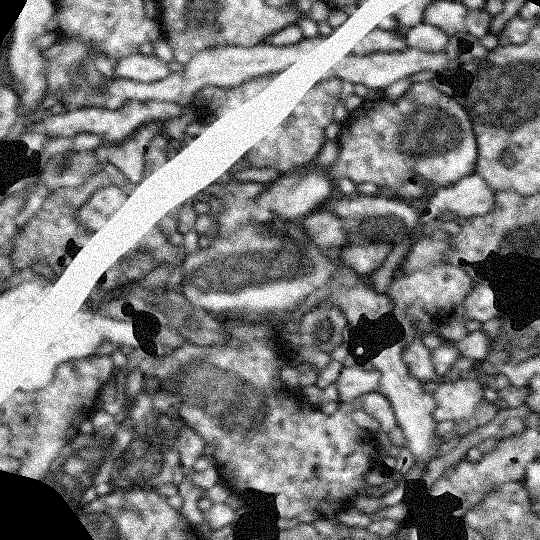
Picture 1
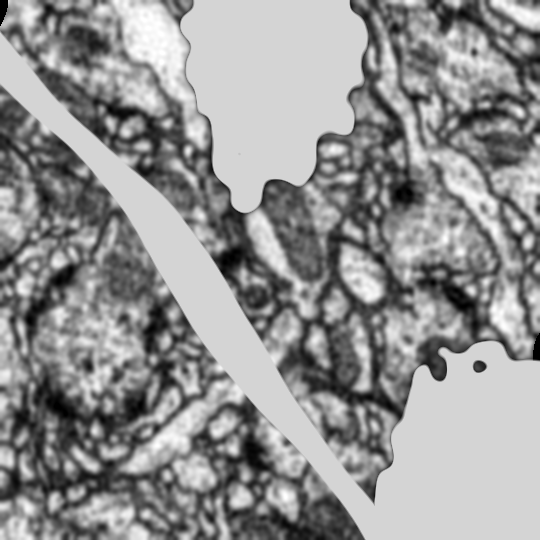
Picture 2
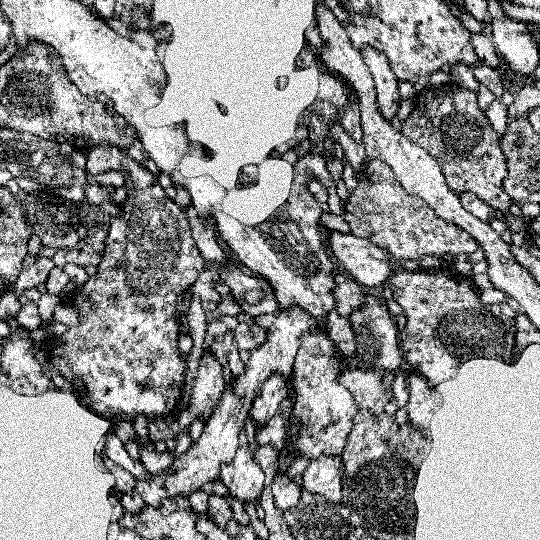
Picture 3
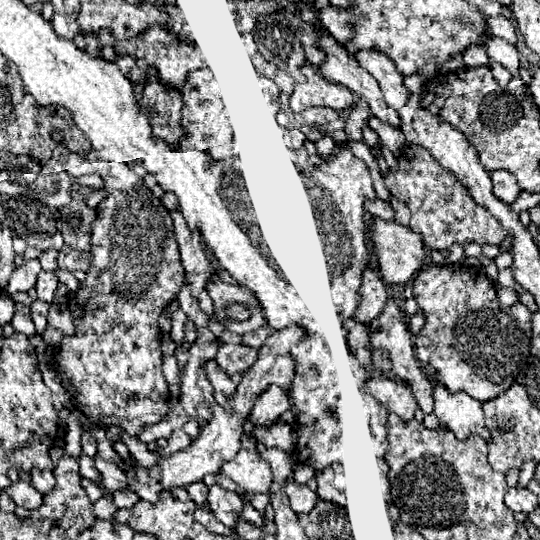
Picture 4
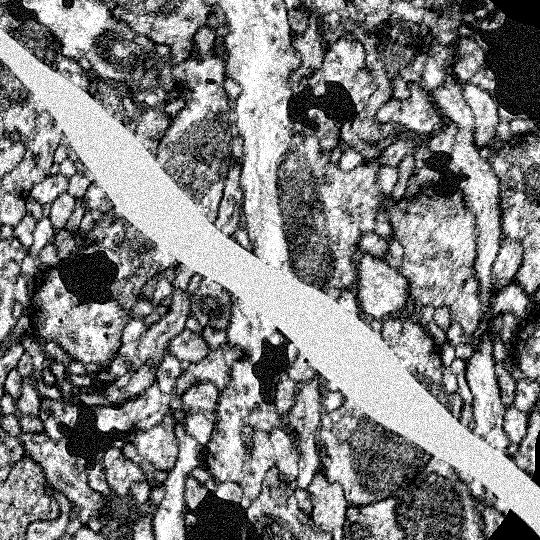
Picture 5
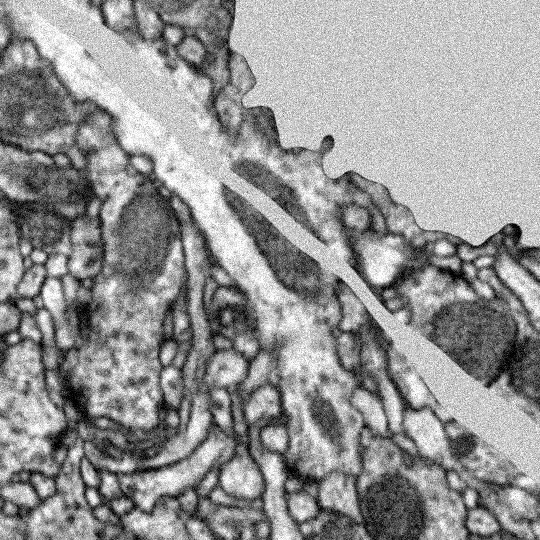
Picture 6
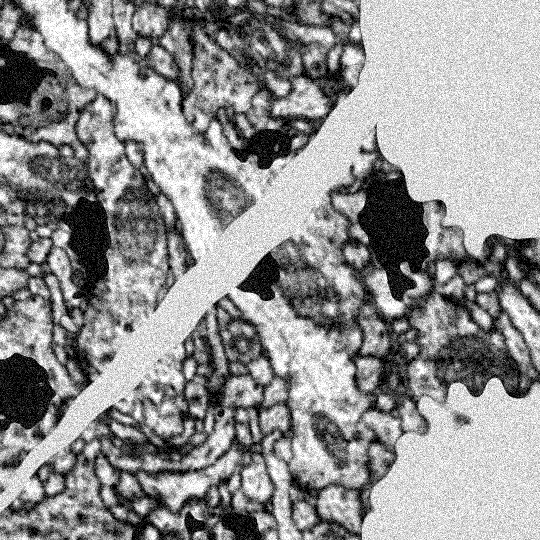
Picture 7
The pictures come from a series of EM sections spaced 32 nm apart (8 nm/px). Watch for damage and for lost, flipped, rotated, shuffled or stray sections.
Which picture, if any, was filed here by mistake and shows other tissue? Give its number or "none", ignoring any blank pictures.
none

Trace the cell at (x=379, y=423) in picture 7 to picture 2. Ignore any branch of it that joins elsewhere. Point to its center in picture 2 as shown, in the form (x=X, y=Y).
(x=338, y=410)

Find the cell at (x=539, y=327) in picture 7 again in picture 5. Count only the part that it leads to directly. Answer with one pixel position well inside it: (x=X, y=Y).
(x=488, y=411)

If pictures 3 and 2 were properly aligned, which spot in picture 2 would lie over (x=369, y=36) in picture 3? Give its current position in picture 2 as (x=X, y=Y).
(x=420, y=81)

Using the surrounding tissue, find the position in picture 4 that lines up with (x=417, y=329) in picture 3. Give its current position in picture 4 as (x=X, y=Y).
(x=433, y=334)

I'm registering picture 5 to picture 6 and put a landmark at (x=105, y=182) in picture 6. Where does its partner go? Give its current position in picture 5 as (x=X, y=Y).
(x=193, y=89)

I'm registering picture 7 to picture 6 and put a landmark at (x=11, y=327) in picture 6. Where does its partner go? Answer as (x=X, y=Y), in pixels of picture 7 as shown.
(x=19, y=286)

